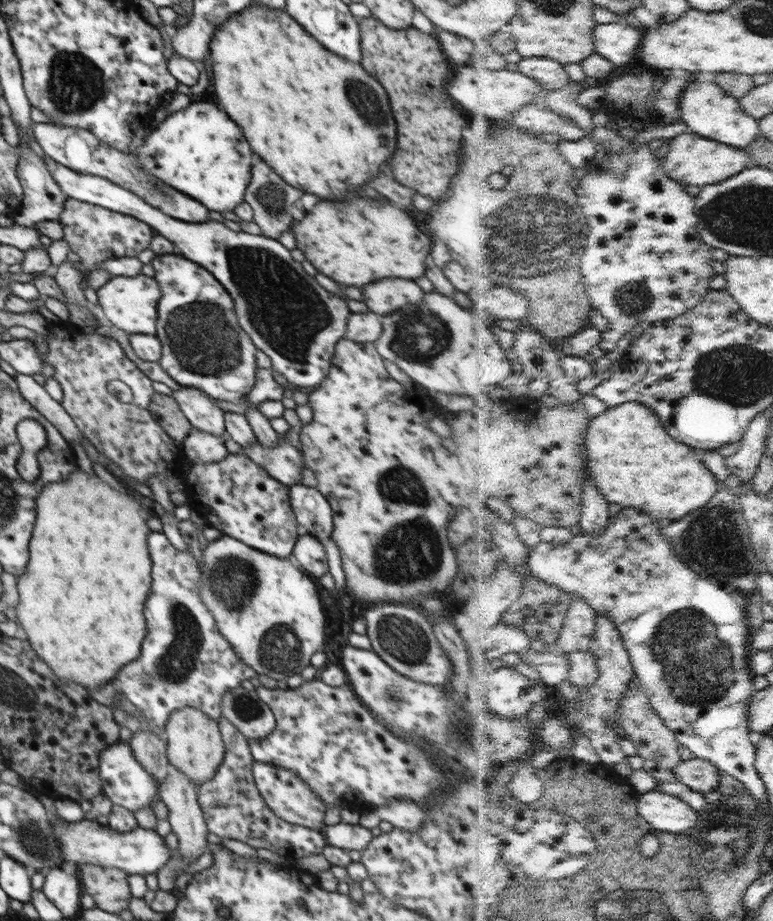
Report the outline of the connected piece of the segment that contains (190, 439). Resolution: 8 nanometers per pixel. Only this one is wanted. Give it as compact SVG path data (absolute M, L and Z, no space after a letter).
M192 428L189 435L182 441L185 456L192 464L208 464L220 462L228 454L222 436L214 436L210 432L202 432Z

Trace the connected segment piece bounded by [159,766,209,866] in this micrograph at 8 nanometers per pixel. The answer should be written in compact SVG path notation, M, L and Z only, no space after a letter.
M170 766L168 776L160 785L159 796L169 810L169 822L172 832L178 837L178 849L175 853L182 855L186 866L191 864L208 849L208 833L205 816L198 802L198 784L184 776L182 771Z

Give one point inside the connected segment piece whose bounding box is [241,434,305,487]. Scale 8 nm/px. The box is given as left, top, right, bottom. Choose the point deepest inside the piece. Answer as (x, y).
(285, 462)

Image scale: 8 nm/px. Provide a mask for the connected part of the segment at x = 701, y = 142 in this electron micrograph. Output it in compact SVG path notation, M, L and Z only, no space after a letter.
M691 130L676 137L670 145L671 149L665 158L666 170L674 180L682 181L685 185L703 188L709 184L720 184L746 170L752 162L752 154L748 150L705 138Z

